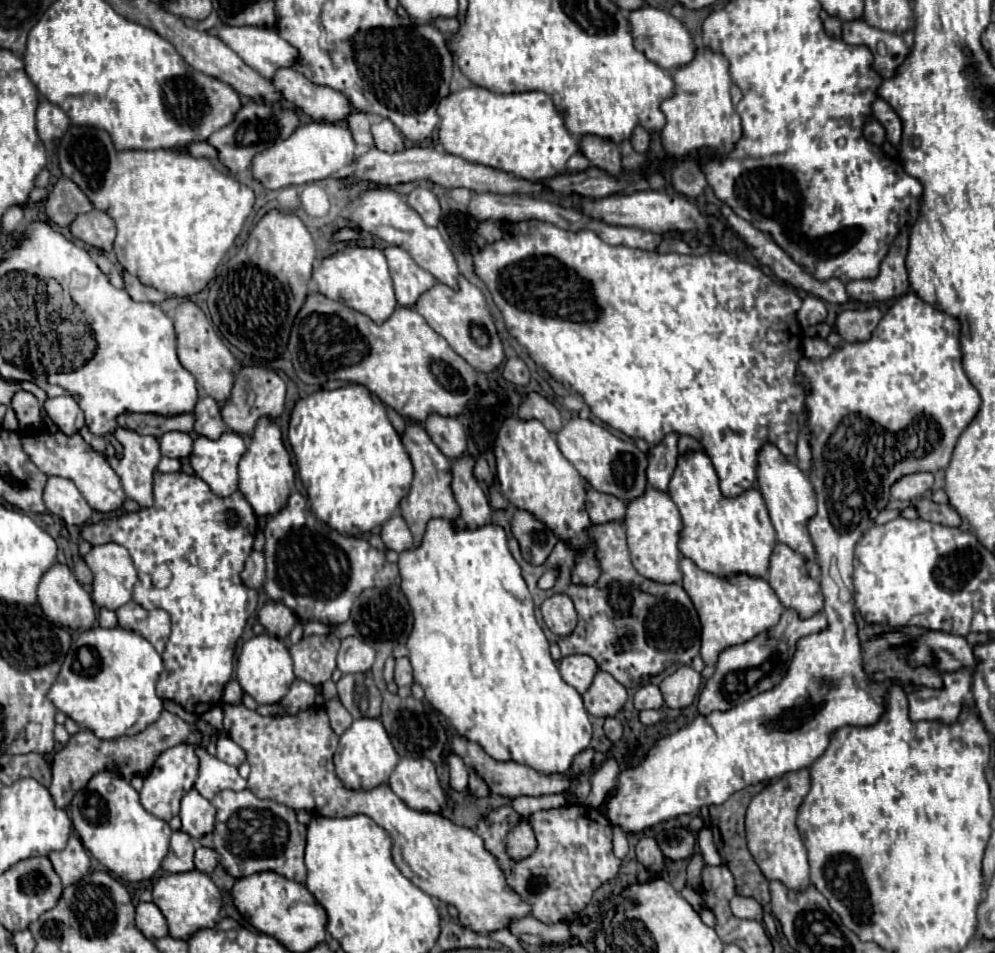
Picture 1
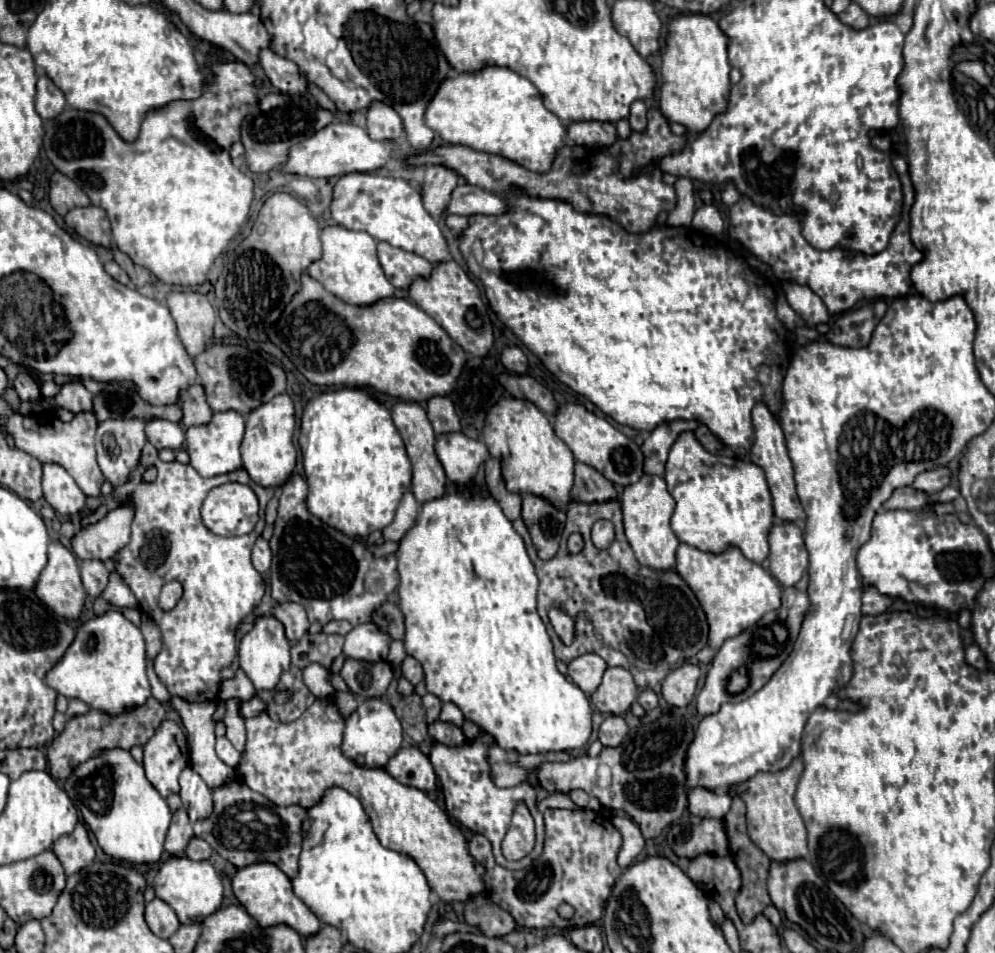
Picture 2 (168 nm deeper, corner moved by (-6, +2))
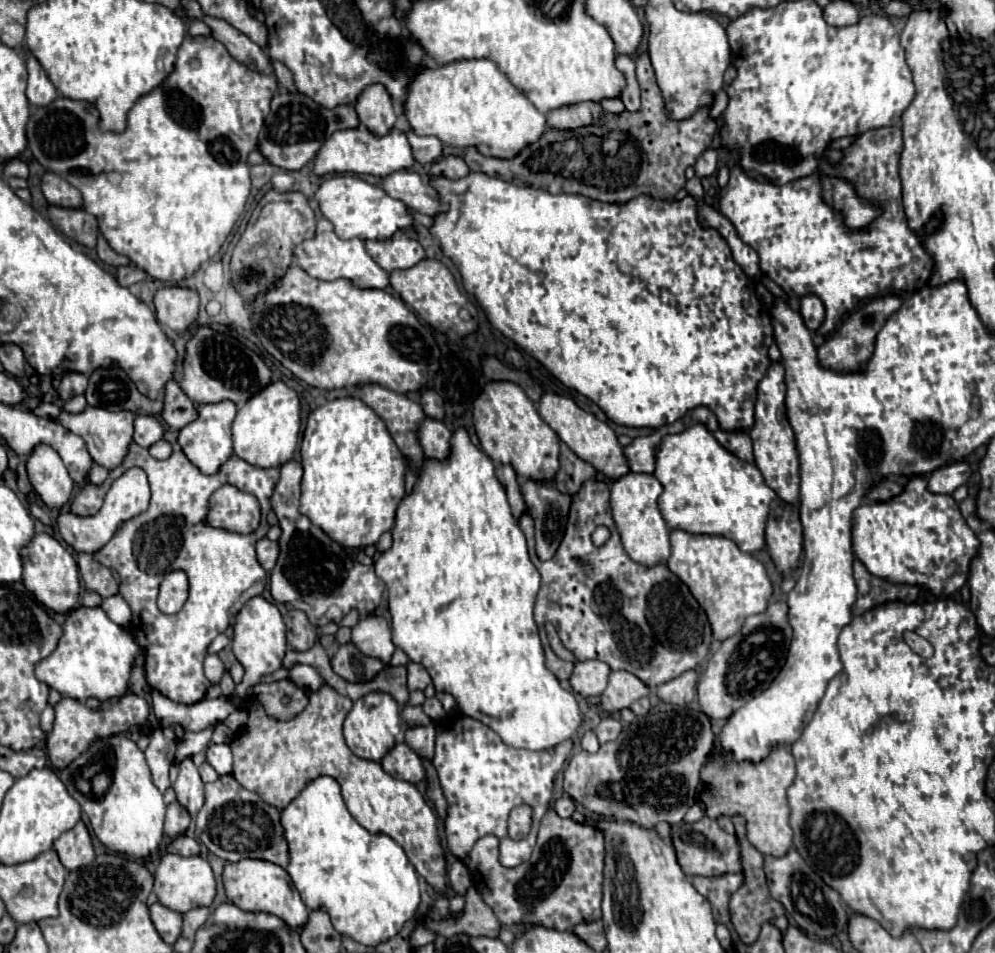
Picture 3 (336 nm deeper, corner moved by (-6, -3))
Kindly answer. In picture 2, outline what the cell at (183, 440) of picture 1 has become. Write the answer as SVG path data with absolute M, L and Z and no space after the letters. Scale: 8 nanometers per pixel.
M149 420L145 422L145 436L157 448L179 450L185 442L185 432L179 424L171 424L169 420Z

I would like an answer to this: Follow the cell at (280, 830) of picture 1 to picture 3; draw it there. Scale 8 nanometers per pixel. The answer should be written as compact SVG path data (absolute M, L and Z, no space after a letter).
M223 775L205 785L205 805L197 813L195 837L217 857L225 861L263 859L279 867L289 865L289 845L281 823L281 811L267 805L257 793L241 787L231 775Z

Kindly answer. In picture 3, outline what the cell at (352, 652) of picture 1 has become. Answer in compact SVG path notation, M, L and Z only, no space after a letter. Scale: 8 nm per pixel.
M369 615L365 619L361 619L355 627L353 627L353 635L351 635L351 643L367 657L375 657L383 663L391 661L391 655L395 651L395 645L391 641L391 631L389 625L383 617L375 617Z

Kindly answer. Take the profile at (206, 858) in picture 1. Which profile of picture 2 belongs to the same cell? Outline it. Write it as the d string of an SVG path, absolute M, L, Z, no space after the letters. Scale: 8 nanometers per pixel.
M191 838L187 848L185 848L185 854L187 858L191 860L207 860L211 856L211 846L205 842L205 840L199 840L199 838Z

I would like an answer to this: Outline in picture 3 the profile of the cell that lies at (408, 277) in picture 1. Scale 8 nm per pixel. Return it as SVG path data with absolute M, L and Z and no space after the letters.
M395 233L391 241L365 241L365 245L373 261L387 273L393 273L395 269L411 269L425 259L425 249L419 241L405 233Z

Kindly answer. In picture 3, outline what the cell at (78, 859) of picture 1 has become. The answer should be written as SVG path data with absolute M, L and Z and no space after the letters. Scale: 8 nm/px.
M79 821L75 829L63 833L55 841L55 851L67 871L75 871L83 865L89 865L95 859L95 851L85 823Z

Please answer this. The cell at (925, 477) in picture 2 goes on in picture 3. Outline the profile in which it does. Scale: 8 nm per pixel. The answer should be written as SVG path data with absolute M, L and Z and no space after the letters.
M965 461L945 465L941 469L935 469L929 479L927 479L927 489L931 493L941 493L941 495L951 495L957 487L961 487L971 475L971 469Z

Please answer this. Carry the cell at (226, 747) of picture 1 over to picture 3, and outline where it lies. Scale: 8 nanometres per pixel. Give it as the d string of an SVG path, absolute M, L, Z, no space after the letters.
M211 743L207 749L207 763L219 773L229 775L233 773L233 753L229 745L215 745Z

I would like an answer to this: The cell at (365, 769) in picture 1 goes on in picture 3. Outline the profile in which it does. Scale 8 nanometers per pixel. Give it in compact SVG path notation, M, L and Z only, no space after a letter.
M369 693L367 697L355 701L353 709L349 711L343 723L343 735L347 747L353 751L353 755L371 761L381 761L393 749L395 735L399 733L399 729L403 729L399 721L399 705L387 693Z

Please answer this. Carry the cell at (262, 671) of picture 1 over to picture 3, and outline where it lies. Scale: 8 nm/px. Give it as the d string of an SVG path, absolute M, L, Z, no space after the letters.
M253 597L247 601L247 605L235 615L235 625L233 625L233 653L237 661L245 669L243 681L235 686L235 695L239 699L245 699L247 693L253 685L261 683L265 675L275 673L283 665L283 657L287 651L287 641L285 641L285 623L281 619L279 609L265 601L263 597Z

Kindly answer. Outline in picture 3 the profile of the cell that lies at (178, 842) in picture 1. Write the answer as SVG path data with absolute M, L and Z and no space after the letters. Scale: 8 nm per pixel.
M177 801L167 807L167 817L165 817L165 835L175 839L179 835L185 835L189 829L189 813L179 805Z

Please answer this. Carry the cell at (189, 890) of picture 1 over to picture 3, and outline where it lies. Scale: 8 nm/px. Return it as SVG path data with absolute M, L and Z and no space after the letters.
M173 853L163 855L163 859L155 871L155 895L161 905L165 905L167 909L177 911L181 915L185 915L187 911L191 911L195 907L211 907L213 899L217 895L211 865L201 857L179 857Z

